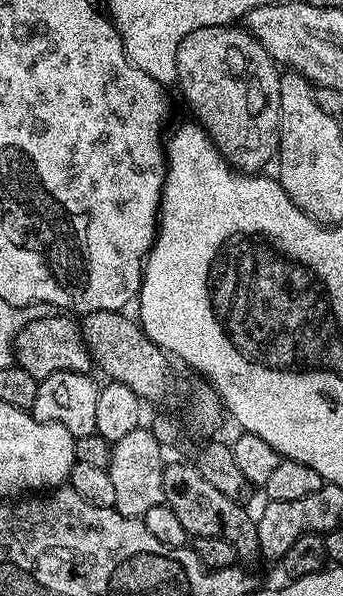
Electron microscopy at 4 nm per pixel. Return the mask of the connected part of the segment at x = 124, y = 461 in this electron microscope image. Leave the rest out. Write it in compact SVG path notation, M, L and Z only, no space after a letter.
M140 425L113 443L111 461L107 468L111 486L115 488L115 507L123 517L141 519L155 505L165 501L163 497L163 473L167 462L166 452L148 426Z

